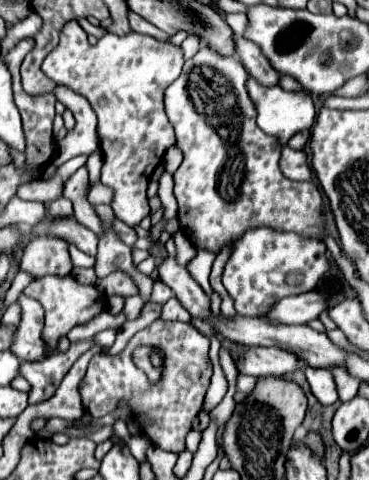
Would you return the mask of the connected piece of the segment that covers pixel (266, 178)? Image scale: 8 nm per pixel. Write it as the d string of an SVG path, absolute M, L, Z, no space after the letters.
M201 43L193 59L183 65L181 77L165 91L165 111L175 127L177 147L183 151L183 163L175 171L175 199L179 203L179 223L195 247L221 251L225 241L237 241L249 227L273 227L279 231L297 231L299 235L319 237L323 227L321 193L315 183L297 183L287 179L279 169L281 143L273 135L259 131L255 123L255 105L247 89L247 71L243 63L231 55L219 55Z

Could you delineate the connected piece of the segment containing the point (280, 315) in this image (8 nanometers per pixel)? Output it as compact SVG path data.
M311 291L311 293L293 295L277 301L273 311L267 315L267 319L277 319L287 325L293 325L293 323L305 325L313 319L319 319L319 315L327 309L329 309L327 297L317 291Z

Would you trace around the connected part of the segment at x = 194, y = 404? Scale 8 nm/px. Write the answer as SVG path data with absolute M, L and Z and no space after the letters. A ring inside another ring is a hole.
M159 317L149 327L137 331L119 355L95 355L91 359L87 375L79 387L83 407L89 415L103 417L111 413L121 399L125 399L133 405L133 411L147 437L157 447L179 455L185 451L185 437L193 429L193 421L203 409L203 399L213 373L209 345L211 341L191 323L163 321ZM137 347L159 347L165 353L165 367L159 383L151 384L146 375L134 365L131 355ZM143 417L149 421L147 425L143 423Z

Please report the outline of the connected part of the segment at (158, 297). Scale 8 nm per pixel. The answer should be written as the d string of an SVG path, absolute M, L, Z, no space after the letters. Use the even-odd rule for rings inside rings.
M155 281L153 285L153 293L151 293L151 303L167 303L173 297L173 291L163 283L163 281Z

